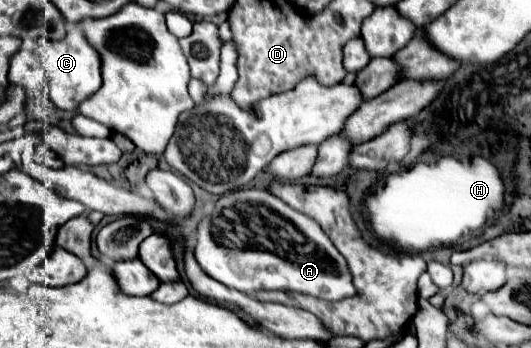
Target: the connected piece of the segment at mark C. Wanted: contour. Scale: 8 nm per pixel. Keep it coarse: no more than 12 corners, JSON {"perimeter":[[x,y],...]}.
{"perimeter":[[82,29],[34,51],[50,100],[76,111],[102,85],[100,53]]}

